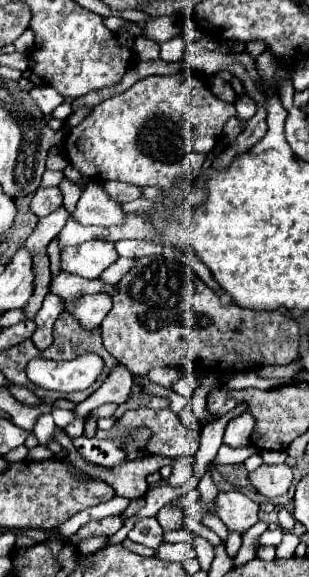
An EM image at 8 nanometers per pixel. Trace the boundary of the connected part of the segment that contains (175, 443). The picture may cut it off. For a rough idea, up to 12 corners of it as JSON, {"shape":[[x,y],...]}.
{"shape":[[170,408],[128,410],[96,438],[118,448],[142,426],[148,454],[194,456],[198,440]]}

